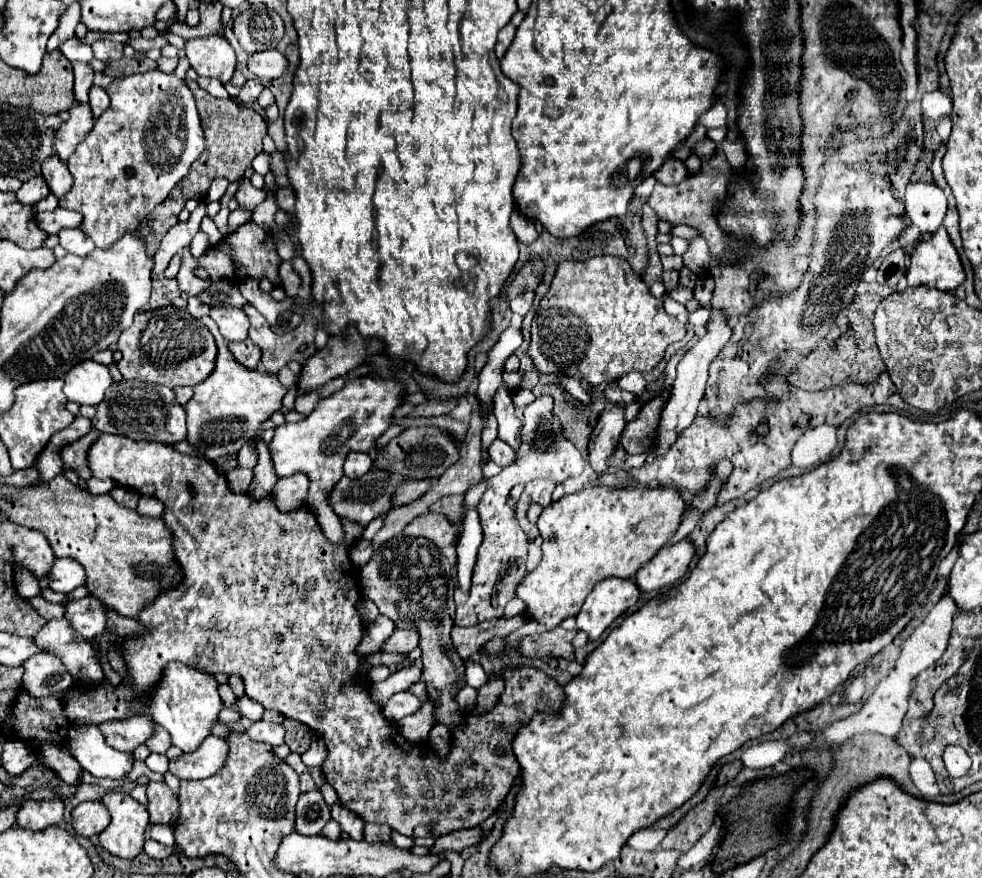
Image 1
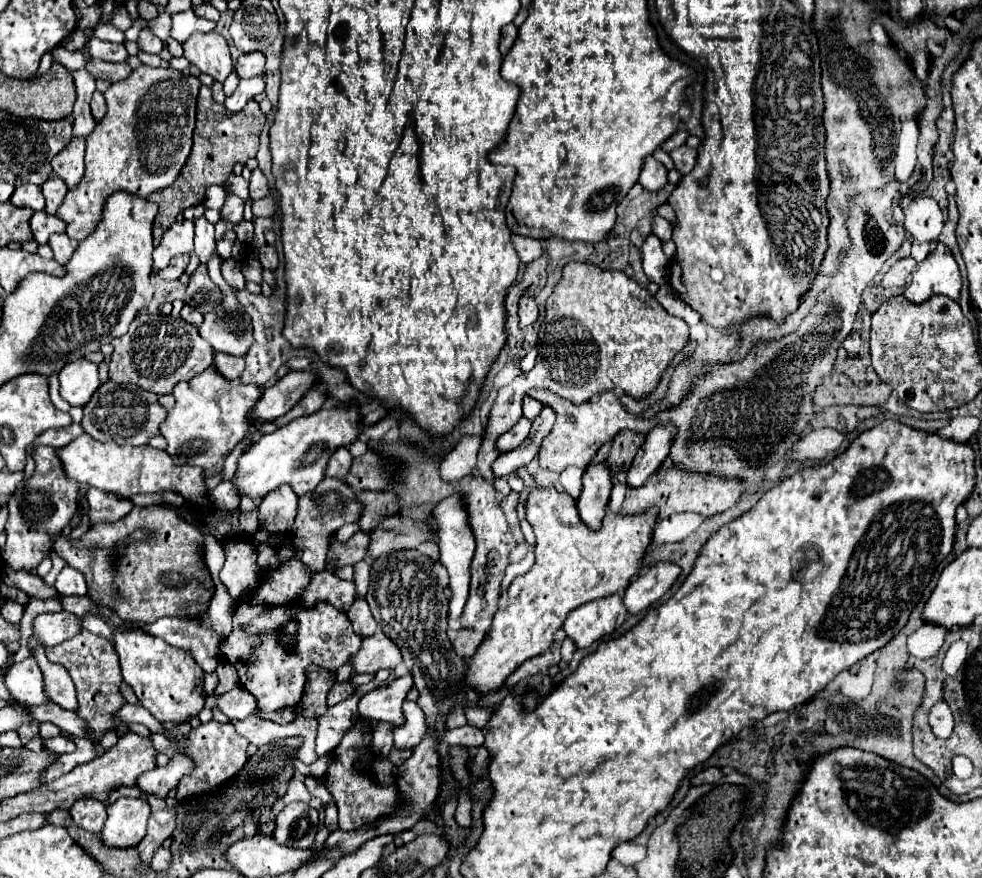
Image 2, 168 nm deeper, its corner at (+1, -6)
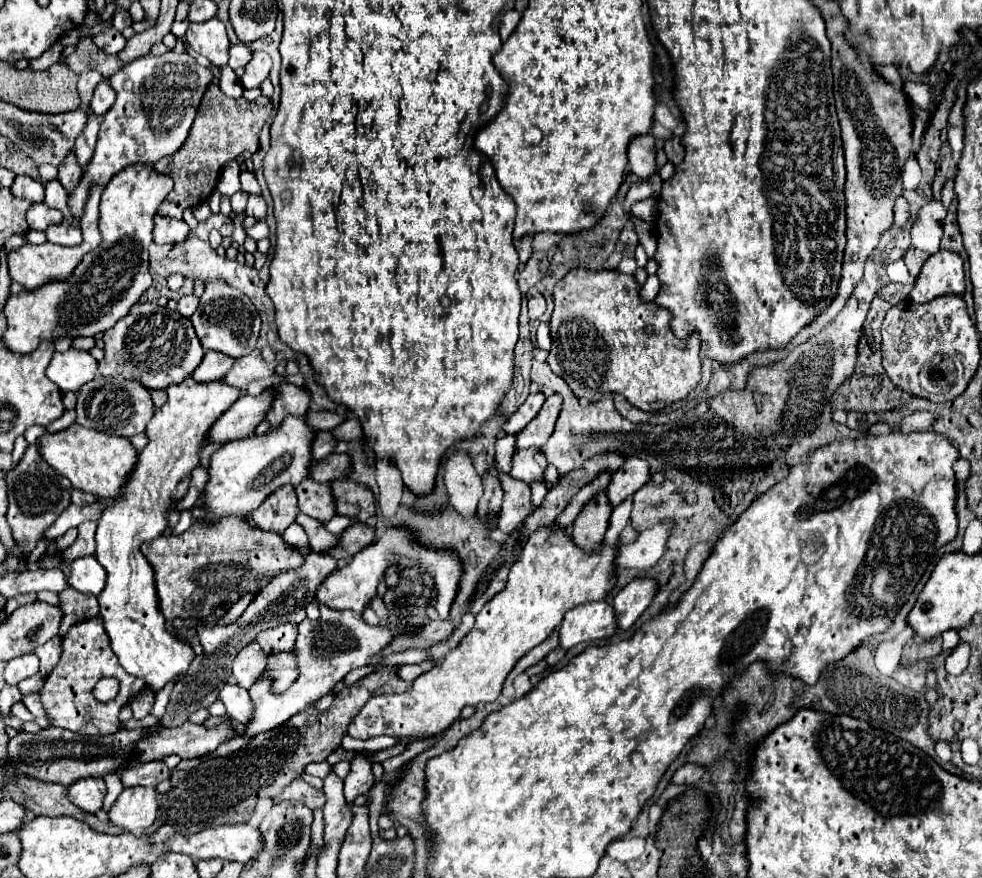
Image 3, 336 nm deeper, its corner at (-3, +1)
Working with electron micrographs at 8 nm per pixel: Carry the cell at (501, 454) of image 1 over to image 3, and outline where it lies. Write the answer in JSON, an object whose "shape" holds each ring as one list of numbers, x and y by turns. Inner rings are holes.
{"shape":[[544,393,528,395,528,399,520,405,520,409,504,423,504,431,506,433,520,433,538,415,538,411,544,405,544,399,546,399]]}

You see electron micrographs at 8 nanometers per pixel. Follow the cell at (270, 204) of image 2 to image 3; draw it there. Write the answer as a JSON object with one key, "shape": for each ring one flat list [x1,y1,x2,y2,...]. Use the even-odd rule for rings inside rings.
{"shape":[[250,195,250,197,248,197,246,215,254,217,254,219,264,219,264,217,266,217,266,203,264,203,262,195]]}

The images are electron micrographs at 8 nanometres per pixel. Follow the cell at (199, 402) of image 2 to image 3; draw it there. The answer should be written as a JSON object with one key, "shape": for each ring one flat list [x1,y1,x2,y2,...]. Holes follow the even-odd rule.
{"shape":[[184,379,184,383,172,385,166,389,168,399,162,407,156,407,148,427,146,437,148,445,138,451,136,467,132,469,132,475,128,475,128,483,124,483,120,495,112,505,108,505,102,513,102,519,98,521,96,529,96,559,102,563,102,567,108,573,106,587,98,595,100,603,100,617,104,621,104,629,110,635,112,651,116,653,120,665,146,681,148,689,158,693,170,679,178,679,192,663,194,651,190,645,182,643,180,639,166,633,166,619,160,613,158,607,158,595,156,595,156,583,154,583,154,569,148,563,148,559,142,555,140,545,144,541,152,541,162,535,162,531,168,525,168,507,172,497,184,497,190,481,190,471,198,467,198,453,202,451,206,443,206,433,212,427,212,423,240,397,240,389,226,385,224,381,212,381,212,383,198,383,194,379]]}

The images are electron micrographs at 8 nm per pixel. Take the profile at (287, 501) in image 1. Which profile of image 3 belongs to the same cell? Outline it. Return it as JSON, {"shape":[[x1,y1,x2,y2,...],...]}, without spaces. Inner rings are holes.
{"shape":[[282,485,252,513,258,529,284,533,298,515,298,499,292,485]]}

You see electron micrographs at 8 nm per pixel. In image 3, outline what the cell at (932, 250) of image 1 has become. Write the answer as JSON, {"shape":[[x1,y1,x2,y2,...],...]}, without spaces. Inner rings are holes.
{"shape":[[938,251,928,257,922,265,920,277,910,293,914,303,930,303,940,295,962,295,964,293,964,267,958,253]]}

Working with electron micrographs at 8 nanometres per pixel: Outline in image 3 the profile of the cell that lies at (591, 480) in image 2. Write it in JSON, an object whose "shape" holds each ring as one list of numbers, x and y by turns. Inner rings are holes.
{"shape":[[600,491,584,505,584,509,580,511,580,515,572,525,574,527,572,541,576,543,576,547,580,547,586,553,598,551,604,541,604,533,608,529,610,513,612,507,608,505,604,491]]}

